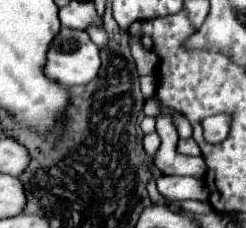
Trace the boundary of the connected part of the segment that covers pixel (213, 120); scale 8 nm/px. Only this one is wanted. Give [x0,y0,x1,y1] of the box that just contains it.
[202,115,230,141]

